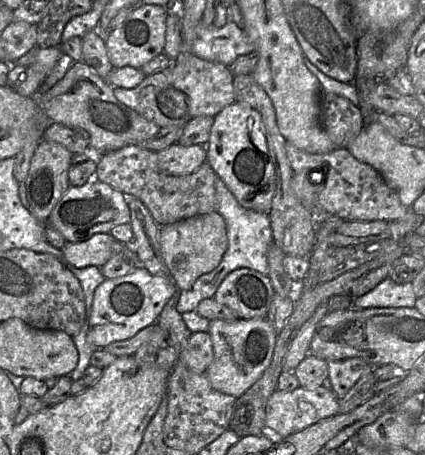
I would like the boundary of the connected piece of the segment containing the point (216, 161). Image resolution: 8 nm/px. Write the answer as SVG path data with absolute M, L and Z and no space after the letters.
M235 100L214 116L214 122L206 144L207 162L216 175L232 192L238 203L248 209L269 214L277 188L277 167L269 151L264 126L259 111L250 105Z

